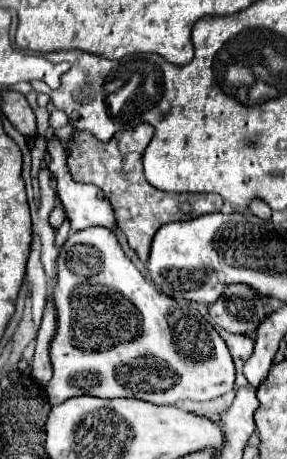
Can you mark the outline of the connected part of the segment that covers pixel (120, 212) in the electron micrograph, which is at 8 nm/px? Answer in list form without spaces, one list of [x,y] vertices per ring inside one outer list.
[[[137,124],[131,130],[119,130],[109,142],[97,140],[91,132],[75,130],[71,134],[71,154],[69,154],[69,168],[73,180],[89,182],[103,190],[105,198],[113,208],[119,230],[125,232],[129,246],[137,252],[141,262],[147,262],[153,236],[163,224],[219,212],[223,206],[223,198],[217,194],[171,194],[149,186],[143,174],[141,156],[147,144],[151,142],[151,136],[153,136],[151,124]]]

